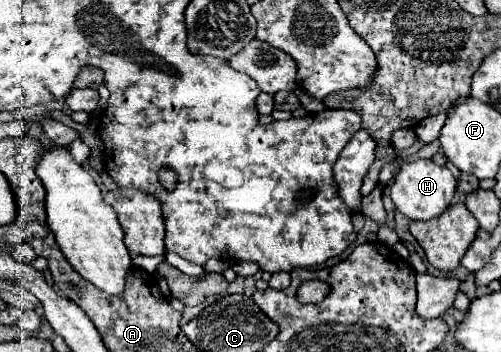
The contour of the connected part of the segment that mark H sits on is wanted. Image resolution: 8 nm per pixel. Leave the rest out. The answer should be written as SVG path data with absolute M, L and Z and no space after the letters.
M420 158L416 162L404 164L390 184L392 202L410 220L430 220L440 216L450 206L454 192L456 192L456 178L452 176L452 172L446 166L438 166L430 158Z

